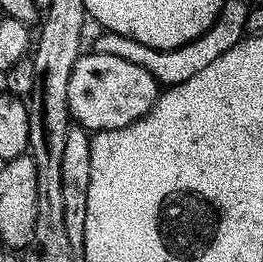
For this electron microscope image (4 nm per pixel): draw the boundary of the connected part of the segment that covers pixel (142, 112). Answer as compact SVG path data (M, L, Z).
M90 53L78 58L68 87L70 116L81 128L97 135L132 127L154 110L160 96L157 76L142 65L114 53Z

